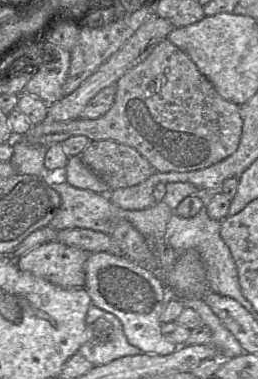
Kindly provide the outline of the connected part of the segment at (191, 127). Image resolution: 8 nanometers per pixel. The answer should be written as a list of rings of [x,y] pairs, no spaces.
[[[165,39],[160,41],[153,49],[152,51],[135,67],[133,67],[132,69],[128,70],[117,82],[117,91],[116,91],[116,95],[115,95],[115,100],[114,103],[112,105],[112,107],[109,109],[108,112],[106,112],[103,116],[97,118],[97,119],[88,119],[88,118],[76,118],[76,119],[70,119],[70,120],[66,120],[66,121],[54,121],[52,119],[47,119],[40,122],[37,125],[33,125],[31,127],[31,129],[24,134],[23,136],[16,136],[16,137],[25,137],[25,140],[32,144],[32,145],[44,145],[44,146],[50,146],[56,143],[62,143],[63,141],[65,141],[66,139],[72,137],[72,136],[76,136],[76,135],[83,135],[88,137],[91,141],[100,141],[100,140],[113,140],[116,142],[119,142],[121,144],[130,146],[132,148],[134,148],[135,150],[137,150],[149,163],[150,165],[154,168],[155,172],[159,172],[159,173],[164,173],[164,172],[189,172],[189,171],[195,171],[195,170],[199,170],[199,169],[203,169],[206,168],[212,164],[215,164],[223,159],[225,159],[226,157],[230,156],[231,154],[233,154],[239,145],[240,142],[240,136],[241,136],[241,130],[242,130],[242,119],[239,115],[239,106],[237,106],[234,103],[228,102],[226,100],[224,100],[219,94],[218,92],[215,90],[215,88],[213,87],[213,85],[206,79],[206,77],[204,77],[197,69],[196,65],[193,63],[193,61],[187,56],[187,54],[185,54],[182,50],[180,50],[178,47],[176,47],[174,44],[172,44],[169,40]]]

